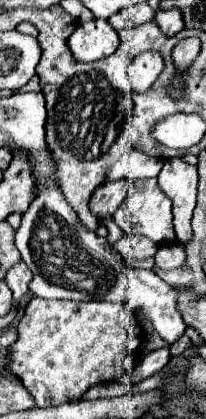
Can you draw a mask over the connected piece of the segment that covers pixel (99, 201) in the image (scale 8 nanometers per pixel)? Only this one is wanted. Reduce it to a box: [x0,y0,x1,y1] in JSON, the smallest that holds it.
[91,179,131,217]

